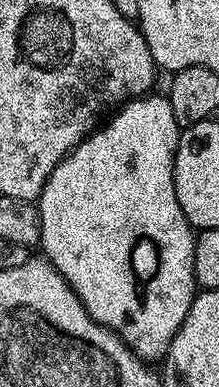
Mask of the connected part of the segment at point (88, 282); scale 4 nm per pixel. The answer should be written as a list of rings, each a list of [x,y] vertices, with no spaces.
[[[148,93],[138,99],[128,99],[106,122],[96,127],[91,134],[86,135],[72,151],[67,152],[45,181],[43,191],[37,200],[39,220],[41,221],[39,241],[42,254],[61,273],[61,277],[65,277],[65,281],[73,289],[73,293],[77,293],[77,297],[81,301],[81,305],[85,305],[89,317],[93,317],[93,321],[108,327],[115,335],[120,335],[124,345],[148,365],[155,365],[166,359],[169,345],[173,341],[177,329],[181,329],[197,294],[195,270],[193,269],[197,231],[185,217],[185,213],[181,209],[181,201],[177,201],[177,189],[175,188],[175,154],[181,128],[177,117],[173,117],[173,105],[170,98],[166,94],[155,94]]]

